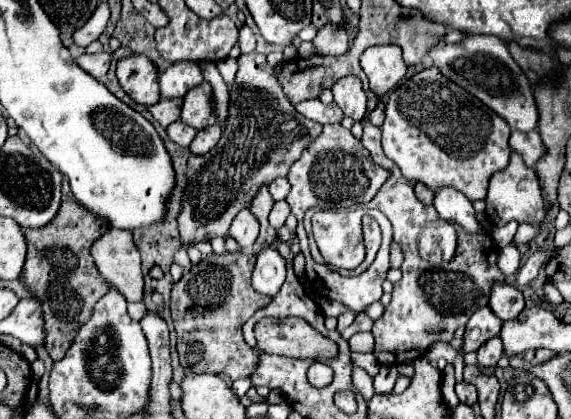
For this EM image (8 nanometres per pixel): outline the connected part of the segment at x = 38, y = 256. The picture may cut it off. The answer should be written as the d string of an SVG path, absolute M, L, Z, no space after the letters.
M63 180L63 200L57 218L39 230L25 230L27 260L23 276L31 294L41 298L45 314L45 348L53 362L63 360L71 340L75 340L81 324L91 316L95 306L95 292L109 290L109 284L99 276L95 262L91 260L91 244L107 230L107 220L91 214L79 206L69 190L69 182Z

